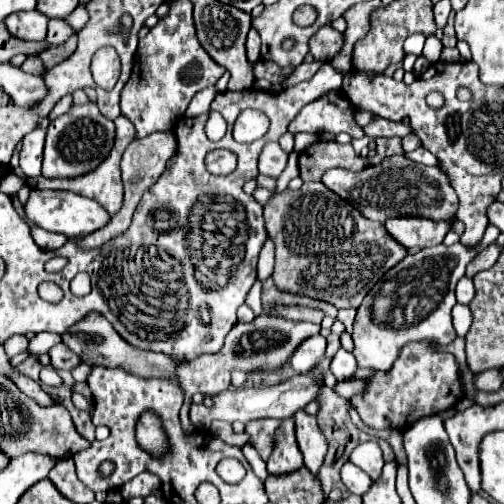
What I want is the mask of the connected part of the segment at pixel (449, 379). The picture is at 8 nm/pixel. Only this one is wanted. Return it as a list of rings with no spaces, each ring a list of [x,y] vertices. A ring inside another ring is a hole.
[[[406,344],[402,356],[388,374],[376,372],[364,396],[354,396],[350,404],[358,410],[366,426],[372,428],[408,428],[412,422],[438,414],[440,408],[452,408],[464,398],[456,360],[446,352],[434,352],[428,344]]]

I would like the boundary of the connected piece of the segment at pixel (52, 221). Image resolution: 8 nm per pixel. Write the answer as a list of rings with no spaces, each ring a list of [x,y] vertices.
[[[32,188],[24,210],[26,210],[26,216],[36,226],[40,226],[44,230],[50,230],[50,232],[64,234],[68,238],[80,238],[80,236],[92,234],[92,232],[104,228],[106,222],[110,222],[108,212],[96,200],[78,196],[78,194],[72,194],[72,192],[64,192],[64,190],[38,190],[38,188]]]

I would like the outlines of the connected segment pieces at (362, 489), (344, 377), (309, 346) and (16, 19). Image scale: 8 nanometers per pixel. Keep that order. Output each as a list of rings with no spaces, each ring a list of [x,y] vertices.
[[[346,462],[342,468],[342,482],[356,496],[364,496],[372,486],[372,480],[366,476],[366,472],[362,472],[358,466],[350,462]]]
[[[340,348],[336,352],[336,356],[332,358],[330,370],[332,370],[332,374],[336,376],[338,382],[350,382],[350,380],[354,380],[354,372],[358,370],[358,362],[354,360],[354,354]]]
[[[320,334],[310,336],[302,342],[300,348],[296,348],[294,356],[290,358],[290,364],[296,374],[310,372],[322,360],[324,352],[326,352],[326,338]]]
[[[38,10],[32,12],[14,12],[6,18],[8,32],[20,40],[42,42],[48,32],[48,16]]]

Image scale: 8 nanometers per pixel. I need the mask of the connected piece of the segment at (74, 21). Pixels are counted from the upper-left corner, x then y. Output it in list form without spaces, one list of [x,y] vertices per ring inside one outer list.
[[[78,6],[66,20],[68,20],[68,22],[72,24],[72,28],[78,32],[78,30],[82,30],[82,28],[86,26],[86,22],[90,20],[90,16],[88,16],[88,10],[86,10],[84,6]]]

